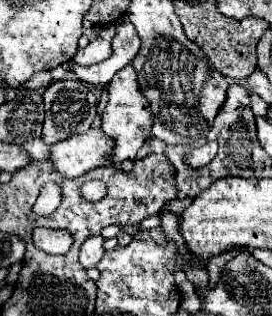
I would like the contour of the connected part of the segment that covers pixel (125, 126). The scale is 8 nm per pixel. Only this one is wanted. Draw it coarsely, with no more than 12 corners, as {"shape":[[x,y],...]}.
{"shape":[[129,62],[107,86],[113,164],[135,160],[153,112]]}

